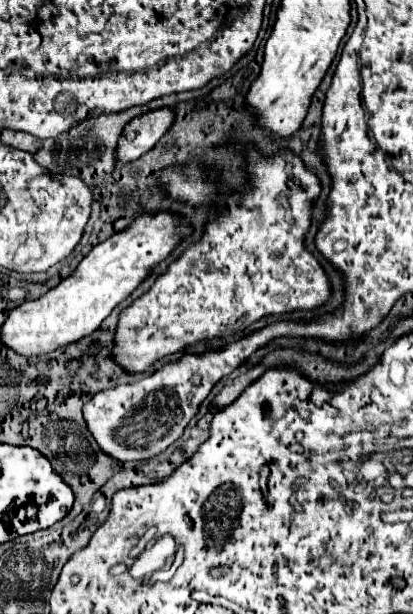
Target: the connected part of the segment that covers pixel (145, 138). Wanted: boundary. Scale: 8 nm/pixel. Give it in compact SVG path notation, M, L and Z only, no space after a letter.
M161 107L145 115L135 117L125 129L117 145L117 161L135 161L173 127L175 111L171 107Z

